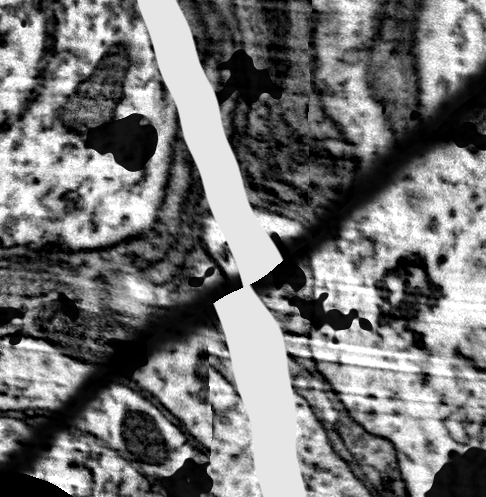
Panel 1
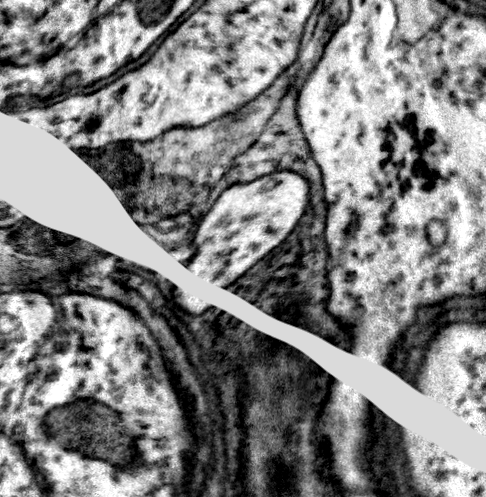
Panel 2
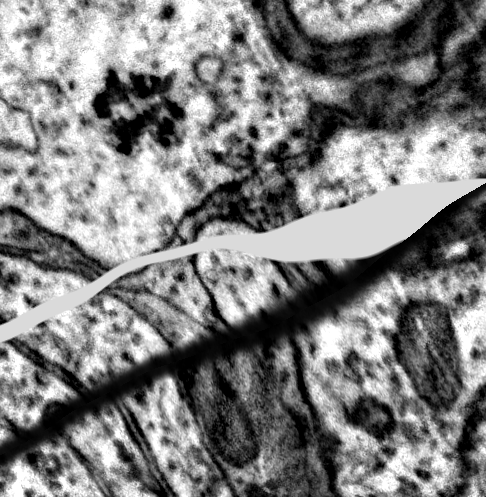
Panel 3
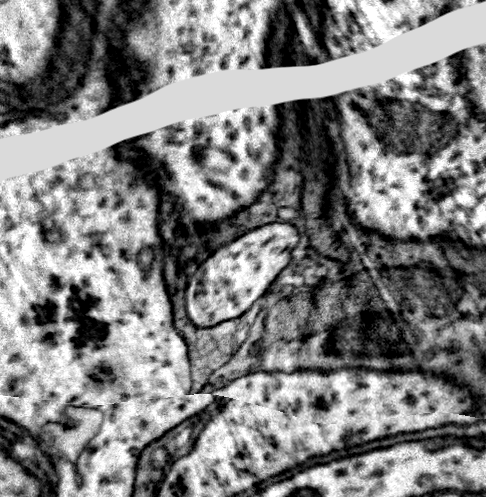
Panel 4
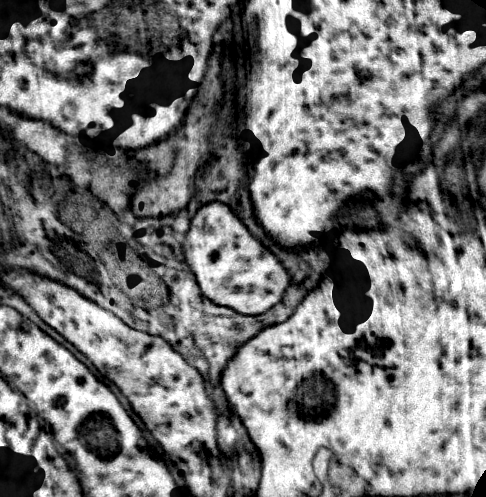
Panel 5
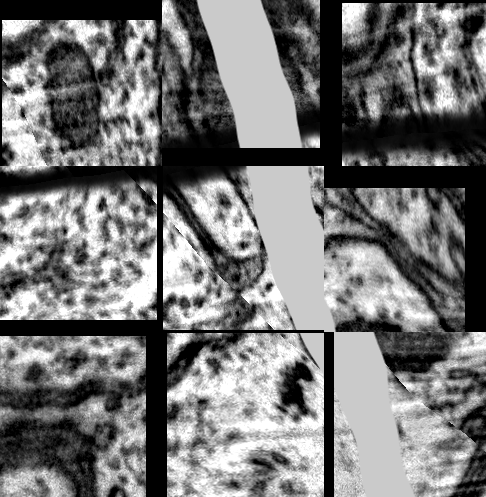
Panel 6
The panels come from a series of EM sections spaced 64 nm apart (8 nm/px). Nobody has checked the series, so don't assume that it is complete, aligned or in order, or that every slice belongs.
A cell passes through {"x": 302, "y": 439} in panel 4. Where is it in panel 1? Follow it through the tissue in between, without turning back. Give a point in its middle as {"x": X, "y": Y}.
{"x": 192, "y": 363}

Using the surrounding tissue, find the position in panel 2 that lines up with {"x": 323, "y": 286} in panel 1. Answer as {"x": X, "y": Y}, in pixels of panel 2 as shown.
{"x": 329, "y": 163}

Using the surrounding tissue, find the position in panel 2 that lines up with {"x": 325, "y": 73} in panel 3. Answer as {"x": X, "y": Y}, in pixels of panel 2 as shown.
{"x": 408, "y": 350}

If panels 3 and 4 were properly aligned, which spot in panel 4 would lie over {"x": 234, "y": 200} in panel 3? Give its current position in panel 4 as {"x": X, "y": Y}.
{"x": 181, "y": 267}

